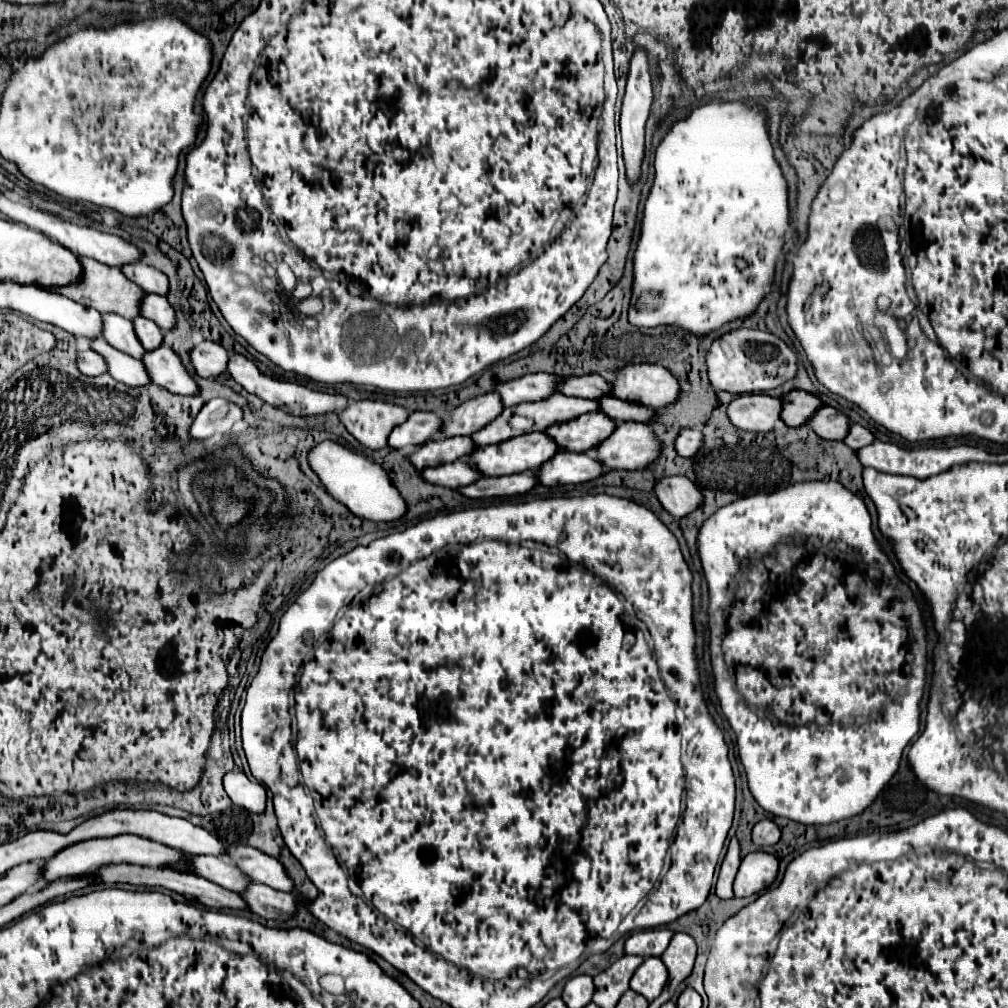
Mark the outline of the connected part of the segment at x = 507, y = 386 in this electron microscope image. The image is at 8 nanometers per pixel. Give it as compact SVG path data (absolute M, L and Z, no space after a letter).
M526 374L508 382L498 382L492 390L498 392L500 400L504 406L514 406L514 404L522 404L522 402L534 402L534 400L542 400L550 394L554 394L554 386L556 382L562 380L556 374Z

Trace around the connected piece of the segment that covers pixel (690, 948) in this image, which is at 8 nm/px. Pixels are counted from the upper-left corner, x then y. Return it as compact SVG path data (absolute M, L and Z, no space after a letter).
M676 934L666 948L666 952L660 956L662 962L668 968L668 984L664 996L658 998L658 1004L664 1004L672 998L676 988L690 976L696 960L696 942L688 934Z

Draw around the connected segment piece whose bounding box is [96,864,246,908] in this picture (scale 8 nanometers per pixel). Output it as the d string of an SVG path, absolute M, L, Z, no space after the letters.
M110 864L110 866L102 866L98 868L98 882L100 884L106 884L106 886L112 886L112 884L134 884L134 886L162 886L162 888L168 888L168 890L174 890L178 894L184 894L188 900L196 900L204 906L210 906L210 908L246 908L244 900L236 894L236 892L230 892L230 890L224 890L200 876L194 876L194 874L180 874L176 870L168 870L168 868L146 868L146 866L130 866L130 864Z

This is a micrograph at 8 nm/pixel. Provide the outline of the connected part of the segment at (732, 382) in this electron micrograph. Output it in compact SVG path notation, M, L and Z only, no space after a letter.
M738 328L722 334L710 344L706 352L706 368L712 388L732 394L764 392L784 384L796 374L796 352L770 332Z

